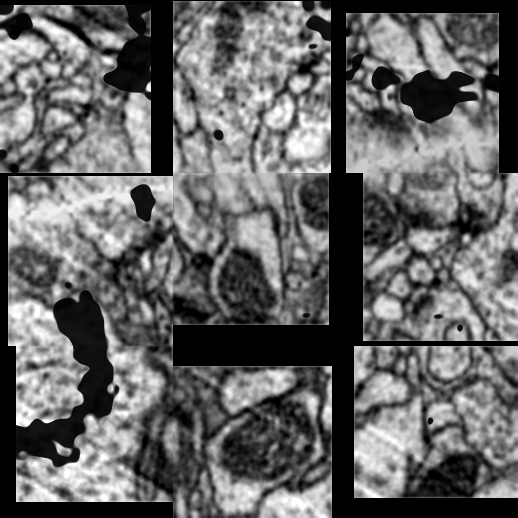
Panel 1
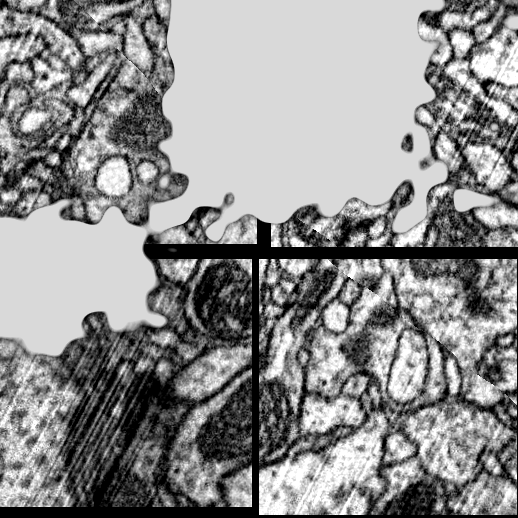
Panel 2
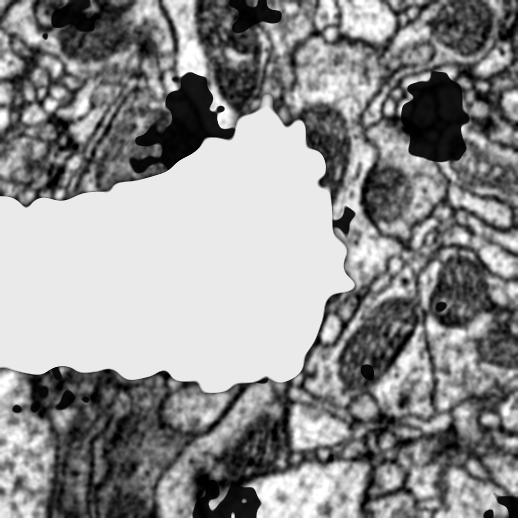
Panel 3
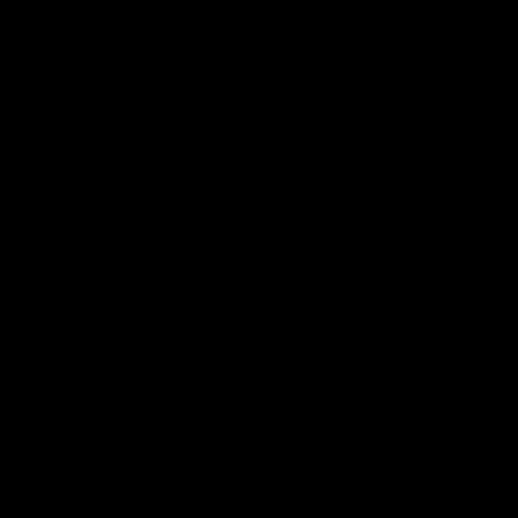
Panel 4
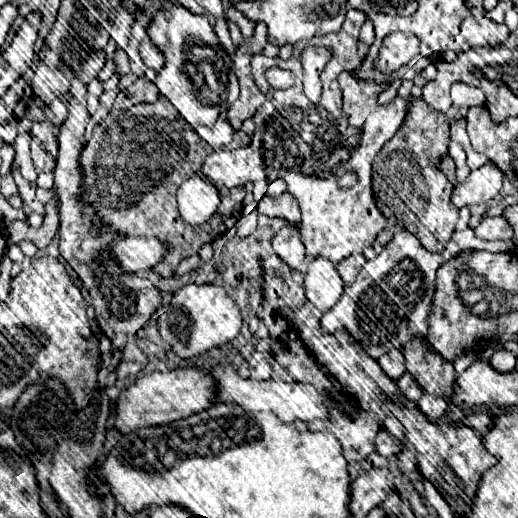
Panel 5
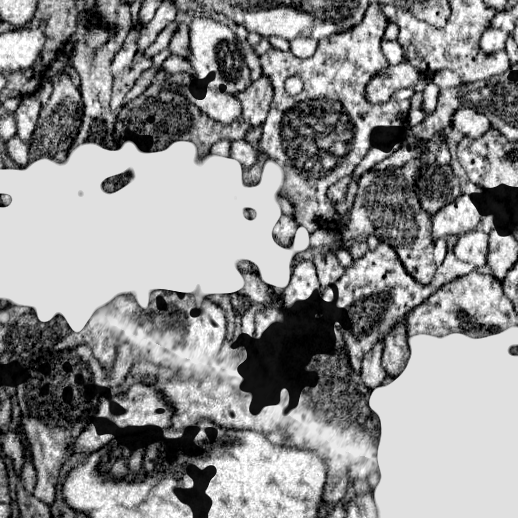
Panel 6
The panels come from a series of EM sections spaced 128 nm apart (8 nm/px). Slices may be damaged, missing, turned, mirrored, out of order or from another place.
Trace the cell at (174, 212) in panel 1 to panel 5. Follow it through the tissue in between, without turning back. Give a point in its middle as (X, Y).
(199, 317)

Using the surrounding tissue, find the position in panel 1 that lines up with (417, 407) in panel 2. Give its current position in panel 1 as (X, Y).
(451, 387)

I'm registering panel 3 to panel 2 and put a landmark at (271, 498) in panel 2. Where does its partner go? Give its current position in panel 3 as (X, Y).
(273, 517)

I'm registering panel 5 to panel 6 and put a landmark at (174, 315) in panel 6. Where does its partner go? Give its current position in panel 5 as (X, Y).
(194, 308)

